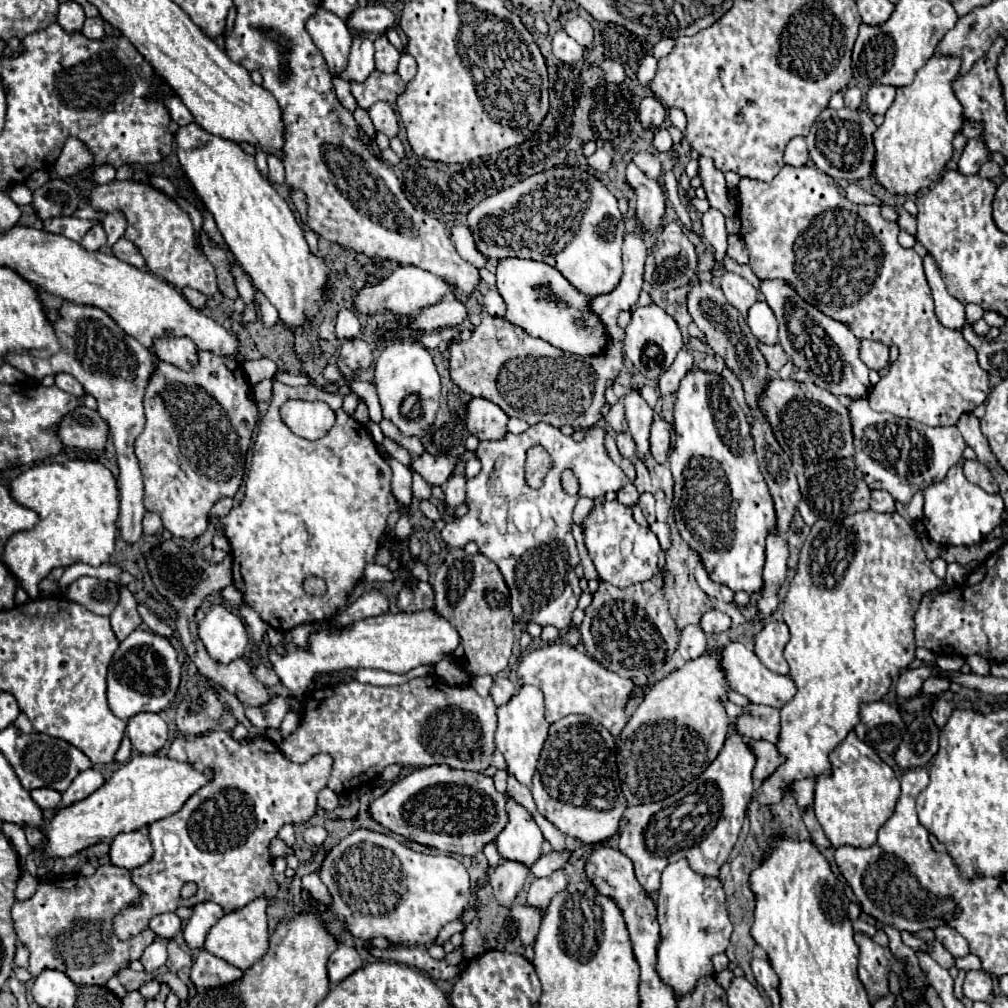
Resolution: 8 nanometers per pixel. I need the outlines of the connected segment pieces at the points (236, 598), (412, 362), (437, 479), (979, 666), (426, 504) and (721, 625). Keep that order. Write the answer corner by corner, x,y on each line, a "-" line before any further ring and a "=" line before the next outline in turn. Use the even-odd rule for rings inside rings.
230,584
230,586
226,586
226,588
222,590
222,600
224,600
226,606
230,606
230,608
234,608
234,610
240,610
240,606
244,604
242,594
236,590
234,584
=
392,342
388,344
376,362
376,390
388,418
404,436
424,436
432,428
438,400
440,400
440,376
432,362
432,356
420,342
=
422,454
422,456
418,456
416,460
414,460
414,470
418,470
422,476
424,476
424,480
432,486
432,484
436,484
436,486
442,486
448,478
450,478
450,474
454,472
454,468
456,468
456,464
458,464
458,458
452,458
452,456
432,456
432,454
=
968,656
966,662
970,664
974,674
978,674
978,676
988,676
990,674
990,662
988,660
982,660
980,656
=
420,500
420,510
422,510
422,514
424,514
426,518
434,520
436,530
442,530
442,528
444,528
444,516
436,510
436,506
434,506
430,500
=
710,610
710,612
706,612
702,616
700,626
702,626
704,632
716,632
716,634
720,634
720,632
726,632
730,628
730,622
732,620
730,620
728,614
724,614
720,610

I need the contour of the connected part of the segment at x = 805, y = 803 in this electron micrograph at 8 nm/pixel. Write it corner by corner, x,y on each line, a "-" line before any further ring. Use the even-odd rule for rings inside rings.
804,778
792,784
792,792
798,796
798,808
804,812
814,800
814,778

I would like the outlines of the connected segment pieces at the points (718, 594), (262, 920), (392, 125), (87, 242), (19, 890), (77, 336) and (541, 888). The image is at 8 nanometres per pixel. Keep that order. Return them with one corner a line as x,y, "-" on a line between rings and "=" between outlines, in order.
698,562
698,568
696,568
696,582
698,582
698,586
708,594
708,596
712,596
712,598
718,598
718,600
722,600
722,602
734,602
734,590
730,590
730,588
726,588
726,586
722,586
722,584
716,584
716,582
712,582
708,576
706,576
706,570
702,568
702,562
=
262,896
262,898
256,898
254,902
246,904
242,910
238,912
230,912
230,914
224,914
206,934
206,940
204,940
204,948
226,960
228,964
240,968
240,970
248,970
256,960
260,960
264,954
266,954
266,948
268,948
268,926
266,926
266,904
268,900
=
378,102
374,104
370,110
368,110
374,126
378,132
384,132
388,138
394,138
398,136
398,118
396,118
396,112
390,104
386,102
=
98,222
98,224
94,224
88,232
86,232
86,236
82,238
82,242
80,242
84,248
90,248
90,252
94,252
94,250
100,250
104,244
106,244
106,232
104,232
104,228
102,228
102,224
=
26,870
22,872
22,878
20,878
20,882
18,882
18,886
16,886
15,897
18,900
26,900
26,896
34,896
34,892
36,892
36,886
38,886
38,878
34,878
34,876
30,876
=
66,304
60,310
62,318
54,322
54,330
62,342
62,350
50,358
34,358
30,354
8,354
6,362
30,378
42,380
44,376
56,376
68,372
80,380
86,394
92,394
98,402
98,414
110,428
110,438
116,446
120,466
120,536
128,546
136,544
142,536
142,518
146,508
142,504
144,488
138,458
134,456
134,440
144,430
144,408
142,398
146,384
152,374
152,356
138,340
122,332
118,324
100,308
=
556,870
548,878
536,878
528,890
528,898
526,898
528,906
534,906
536,910
544,912
552,902
552,898
566,888
566,884
568,882
566,882
564,870

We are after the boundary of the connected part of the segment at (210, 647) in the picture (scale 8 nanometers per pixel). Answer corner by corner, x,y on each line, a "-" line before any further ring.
222,604
212,606
200,622
198,634
208,654
220,664
230,664
236,658
244,658
250,642
244,622

